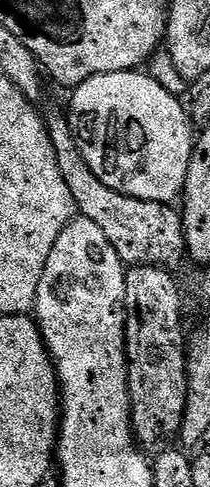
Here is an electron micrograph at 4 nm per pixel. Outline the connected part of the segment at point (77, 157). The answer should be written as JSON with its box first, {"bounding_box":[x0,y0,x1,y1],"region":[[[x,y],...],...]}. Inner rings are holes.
{"bounding_box":[43,109,186,267],"region":[[[53,109],[44,114],[43,120],[49,129],[51,147],[55,147],[55,159],[59,163],[59,172],[67,182],[71,195],[77,204],[77,213],[91,219],[103,235],[107,235],[107,243],[115,247],[119,259],[126,267],[135,265],[159,265],[174,267],[181,260],[186,260],[185,222],[182,214],[173,210],[172,204],[149,202],[143,199],[128,197],[119,191],[112,190],[101,182],[83,157],[77,143],[70,118]]]}

